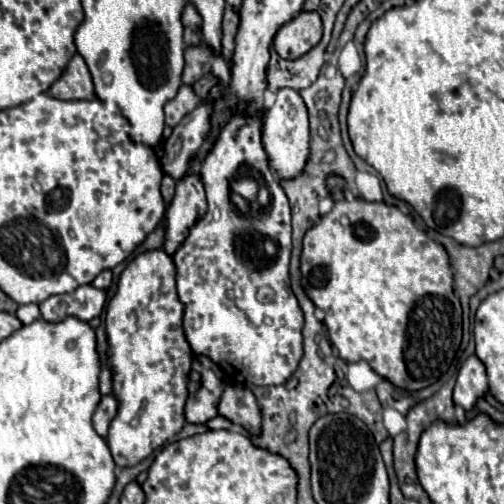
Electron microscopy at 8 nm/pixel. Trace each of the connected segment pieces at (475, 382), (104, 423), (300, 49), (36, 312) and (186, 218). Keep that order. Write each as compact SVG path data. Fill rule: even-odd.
M470 356L458 372L454 386L454 404L462 406L464 410L472 410L478 398L482 398L486 392L488 392L486 368L476 356Z
M112 394L102 396L102 400L100 400L100 404L98 404L96 412L94 412L94 418L92 418L92 424L94 424L96 432L98 432L102 438L106 438L106 434L108 434L108 424L110 424L110 420L116 416L116 410L118 410L116 398L114 398Z
M300 10L296 20L290 20L276 32L272 46L280 58L296 60L306 54L312 46L316 46L322 38L322 20L318 12Z
M24 304L18 308L16 316L18 316L18 320L20 320L22 324L32 324L34 320L40 318L40 308L37 304Z
M190 174L190 176L186 176L184 180L180 180L180 182L176 184L174 200L172 200L172 204L168 206L168 210L166 210L166 220L168 220L168 224L166 224L164 250L166 250L168 254L174 254L174 252L176 252L176 248L178 248L178 246L184 242L184 238L188 236L188 228L190 228L198 218L202 218L204 212L206 212L206 192L204 192L204 186L202 186L198 174Z

